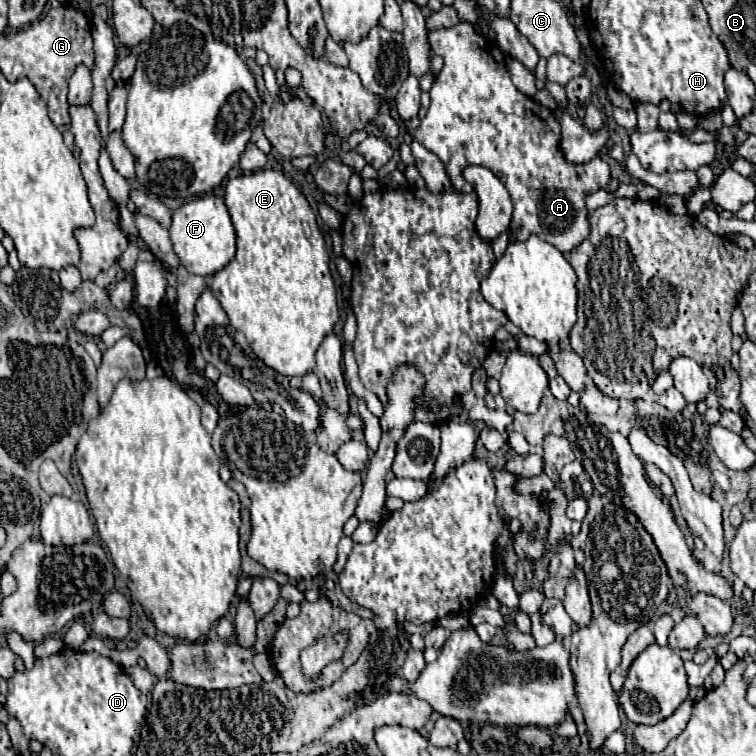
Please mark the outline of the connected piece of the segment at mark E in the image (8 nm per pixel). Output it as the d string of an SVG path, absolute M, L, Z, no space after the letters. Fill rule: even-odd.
M258 170L230 178L224 202L236 228L236 256L210 278L210 292L222 304L230 324L246 336L250 348L266 366L288 378L314 372L314 354L324 336L332 334L334 324L340 320L334 278L330 274L330 254L318 230L316 214L304 194L276 170Z

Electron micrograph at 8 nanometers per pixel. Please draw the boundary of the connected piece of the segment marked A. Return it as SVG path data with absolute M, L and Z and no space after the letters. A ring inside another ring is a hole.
M460 22L453 28L429 31L428 40L432 52L444 58L444 66L430 90L430 108L426 116L420 120L420 126L416 128L414 138L444 162L448 178L458 192L472 192L472 186L462 178L462 170L466 170L466 166L470 164L484 166L492 170L496 176L500 176L500 180L508 188L514 202L510 234L516 240L526 240L530 234L536 234L542 240L556 246L560 252L568 254L590 232L584 198L610 182L608 164L600 156L580 166L574 166L562 160L558 152L560 126L552 110L542 108L536 100L526 98L514 88L502 50L498 60L492 52L488 38L476 34L468 22Z

